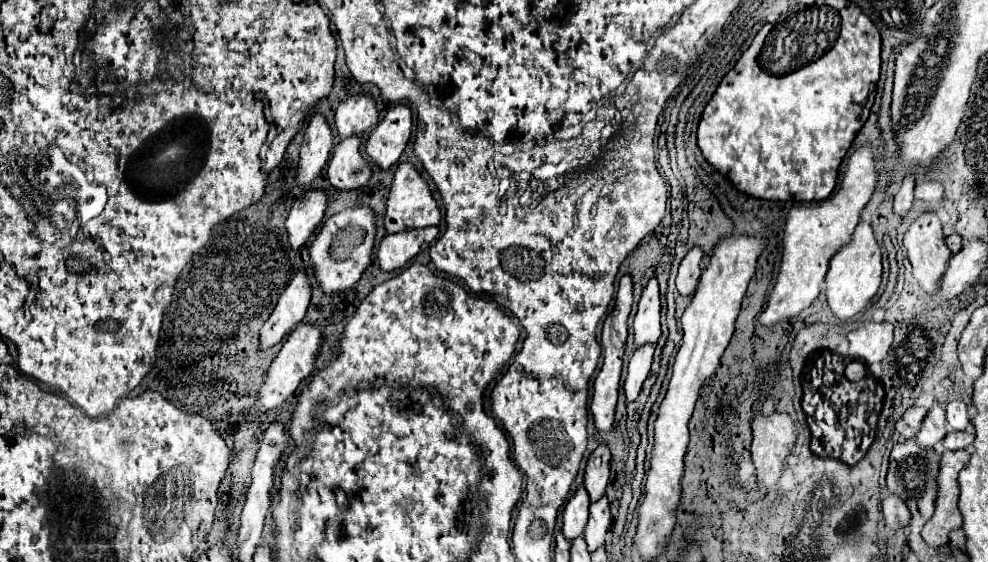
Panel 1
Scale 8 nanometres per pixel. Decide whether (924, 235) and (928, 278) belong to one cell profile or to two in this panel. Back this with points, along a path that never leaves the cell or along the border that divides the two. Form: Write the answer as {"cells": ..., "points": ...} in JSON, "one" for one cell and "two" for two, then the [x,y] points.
{"cells":"one","points":[[925,255]]}

